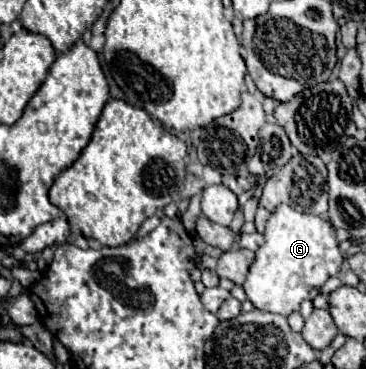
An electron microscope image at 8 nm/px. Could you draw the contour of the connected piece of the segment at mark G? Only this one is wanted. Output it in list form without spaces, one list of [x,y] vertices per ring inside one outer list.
[[[279,205],[271,213],[263,235],[265,243],[255,251],[255,261],[249,267],[243,289],[255,309],[289,317],[293,311],[299,311],[301,301],[307,299],[313,287],[321,287],[331,275],[339,273],[343,255],[335,239],[335,227],[323,217]]]

